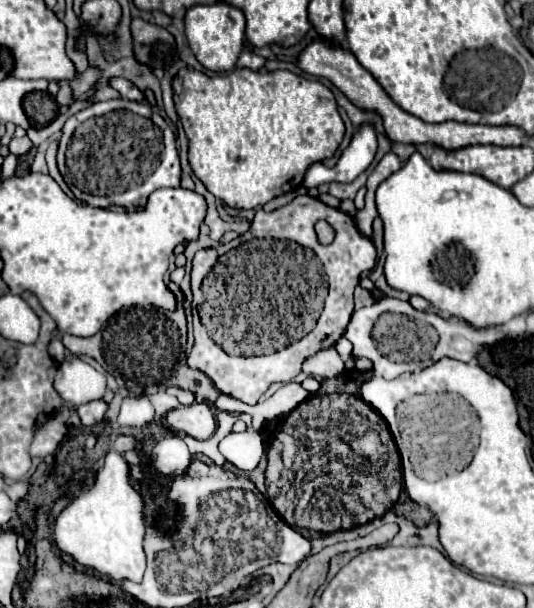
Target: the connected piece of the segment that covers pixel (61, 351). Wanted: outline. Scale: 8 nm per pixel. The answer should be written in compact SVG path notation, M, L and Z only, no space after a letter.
M52 339L52 341L50 341L50 343L49 343L48 351L49 351L49 354L51 355L51 357L55 361L57 361L59 363L62 363L64 361L65 355L66 355L66 349L63 346L61 341Z

